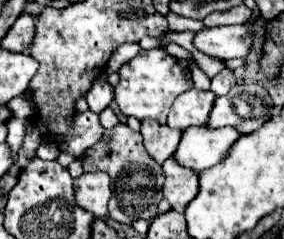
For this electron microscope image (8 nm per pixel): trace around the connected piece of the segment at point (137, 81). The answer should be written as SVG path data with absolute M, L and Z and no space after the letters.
M140 49L140 53L120 69L120 83L114 87L114 99L126 117L134 115L140 121L154 119L164 125L172 101L188 87L192 87L192 81L188 81L188 75L184 75L184 69L172 55L162 49Z

